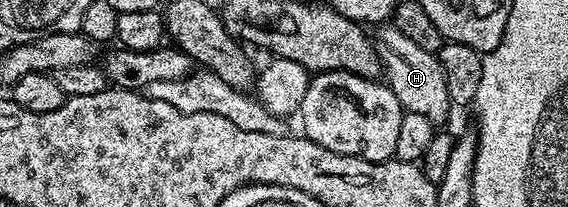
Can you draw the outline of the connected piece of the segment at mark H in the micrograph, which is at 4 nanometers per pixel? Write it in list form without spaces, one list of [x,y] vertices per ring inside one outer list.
[[[393,25],[382,26],[378,35],[375,35],[373,44],[378,52],[379,61],[382,62],[385,74],[386,84],[390,85],[393,95],[397,95],[397,99],[401,103],[401,107],[408,113],[416,113],[417,115],[425,115],[425,119],[436,123],[442,123],[447,117],[447,112],[453,109],[451,100],[449,99],[449,87],[445,87],[444,69],[439,63],[436,54],[422,50],[413,39],[397,31]]]

